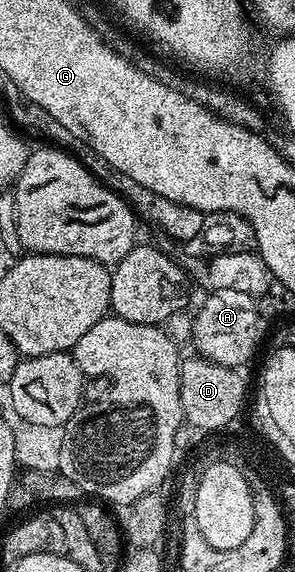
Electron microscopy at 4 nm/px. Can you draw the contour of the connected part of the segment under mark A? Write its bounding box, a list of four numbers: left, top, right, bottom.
[190,289,261,367]

